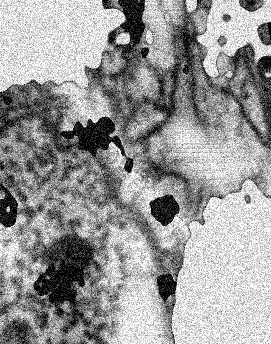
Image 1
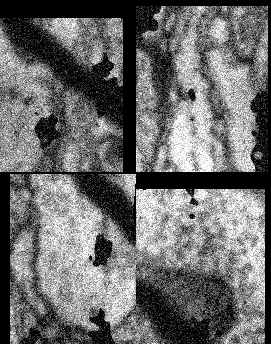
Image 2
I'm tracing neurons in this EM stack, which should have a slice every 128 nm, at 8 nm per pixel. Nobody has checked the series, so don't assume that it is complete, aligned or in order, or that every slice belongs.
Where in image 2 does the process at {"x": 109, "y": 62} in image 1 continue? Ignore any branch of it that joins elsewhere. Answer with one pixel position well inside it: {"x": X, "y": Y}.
{"x": 23, "y": 251}

